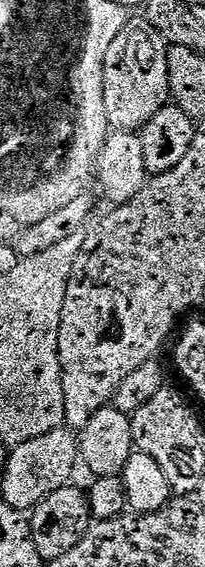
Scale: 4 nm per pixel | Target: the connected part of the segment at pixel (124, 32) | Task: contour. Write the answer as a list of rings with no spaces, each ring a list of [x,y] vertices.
[[[131,16],[111,42],[104,55],[104,102],[114,129],[138,131],[171,100],[168,79],[168,42],[145,16]]]

